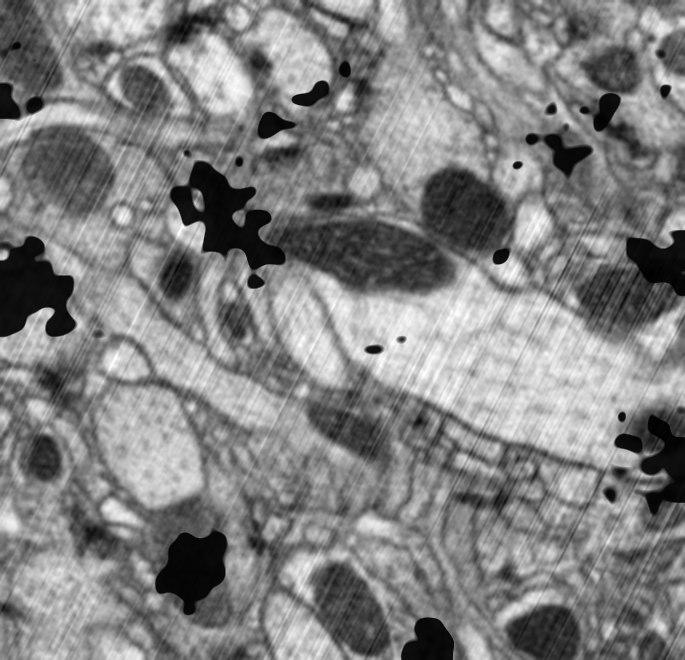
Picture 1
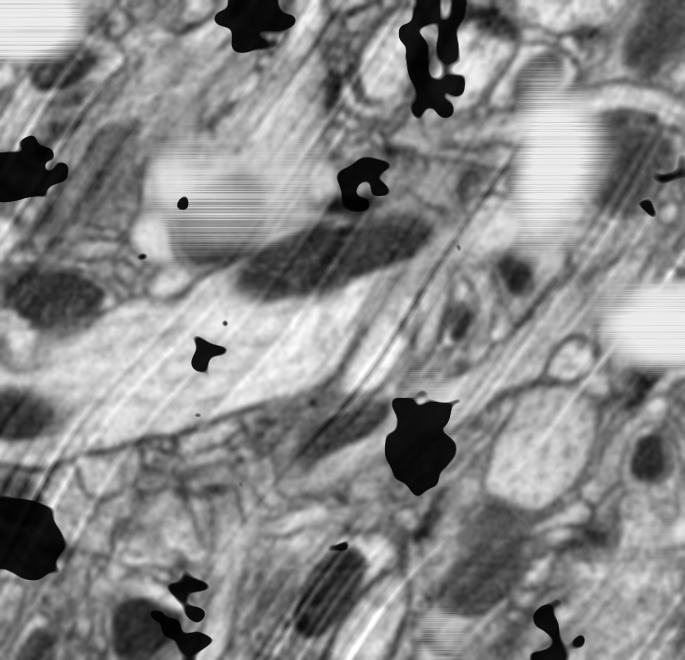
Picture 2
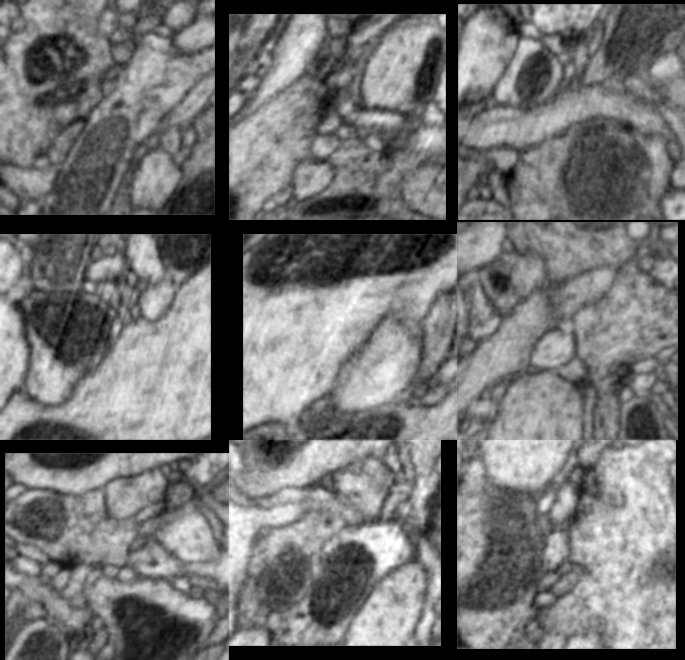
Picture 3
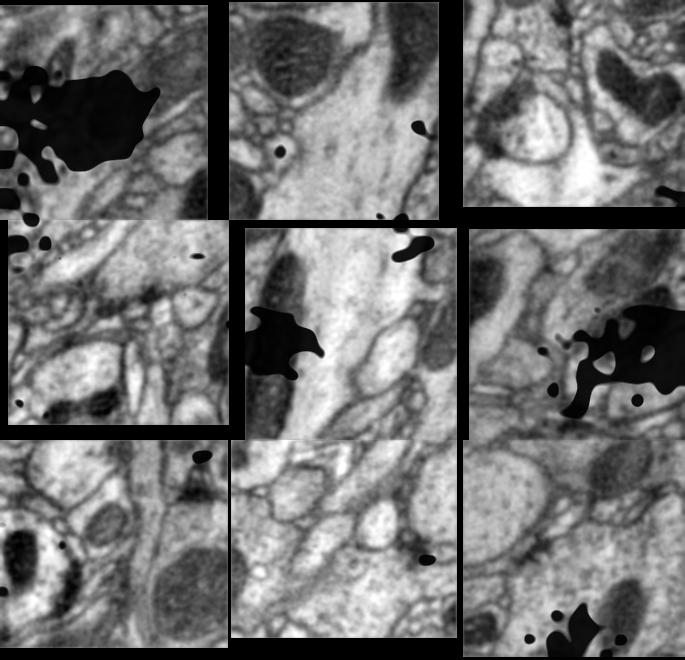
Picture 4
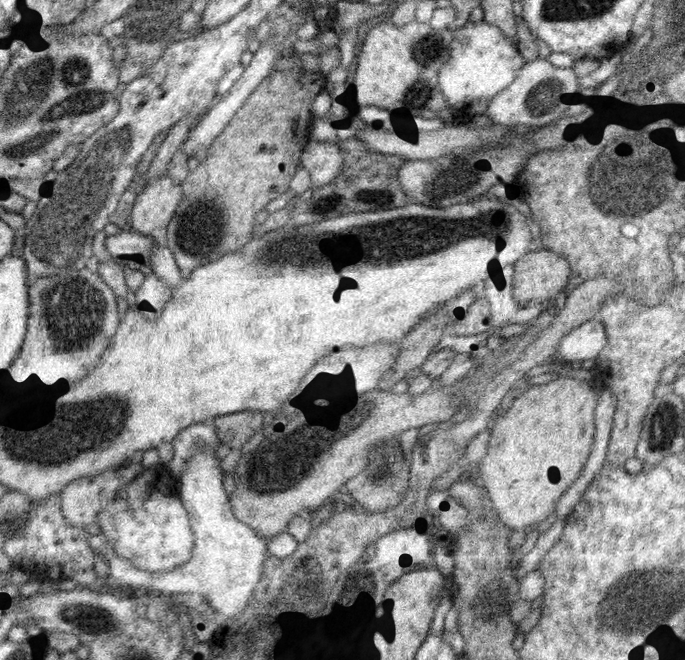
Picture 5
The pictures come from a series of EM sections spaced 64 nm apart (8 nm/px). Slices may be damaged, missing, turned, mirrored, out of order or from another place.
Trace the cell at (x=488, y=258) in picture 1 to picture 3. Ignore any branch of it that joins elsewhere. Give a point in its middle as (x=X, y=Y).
(x=152, y=303)

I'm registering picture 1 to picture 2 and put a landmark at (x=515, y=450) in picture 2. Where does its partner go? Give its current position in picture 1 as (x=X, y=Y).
(x=178, y=450)

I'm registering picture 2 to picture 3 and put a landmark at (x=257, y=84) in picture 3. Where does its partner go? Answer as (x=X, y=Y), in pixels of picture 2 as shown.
(x=273, y=61)

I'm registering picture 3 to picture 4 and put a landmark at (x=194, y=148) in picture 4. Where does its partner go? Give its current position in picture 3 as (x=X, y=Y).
(x=145, y=207)

